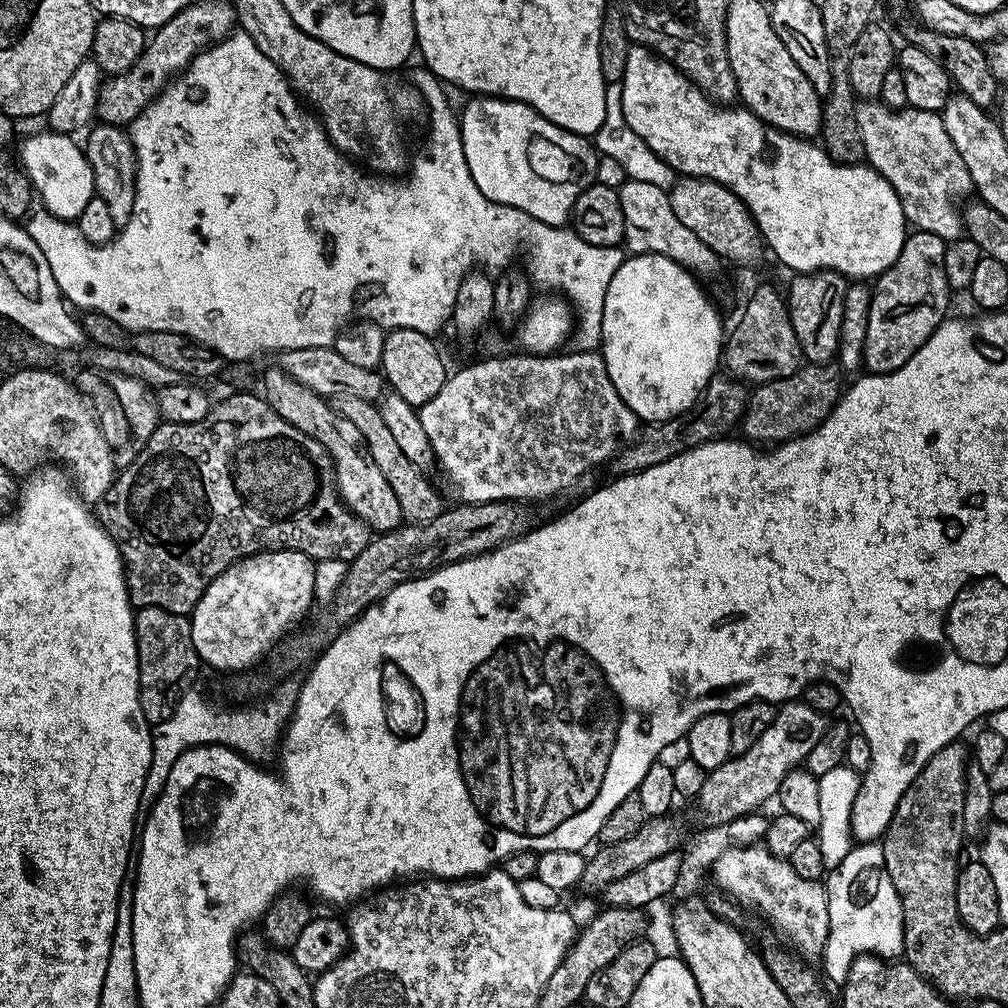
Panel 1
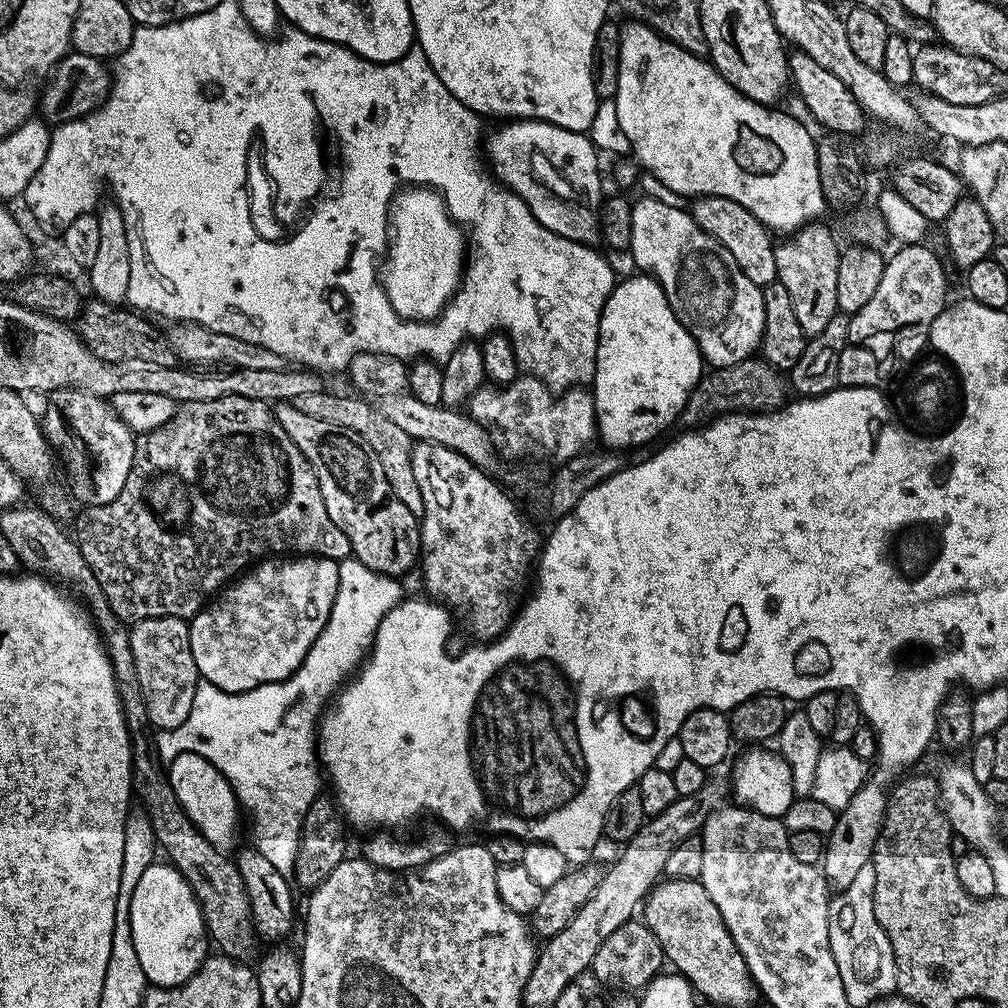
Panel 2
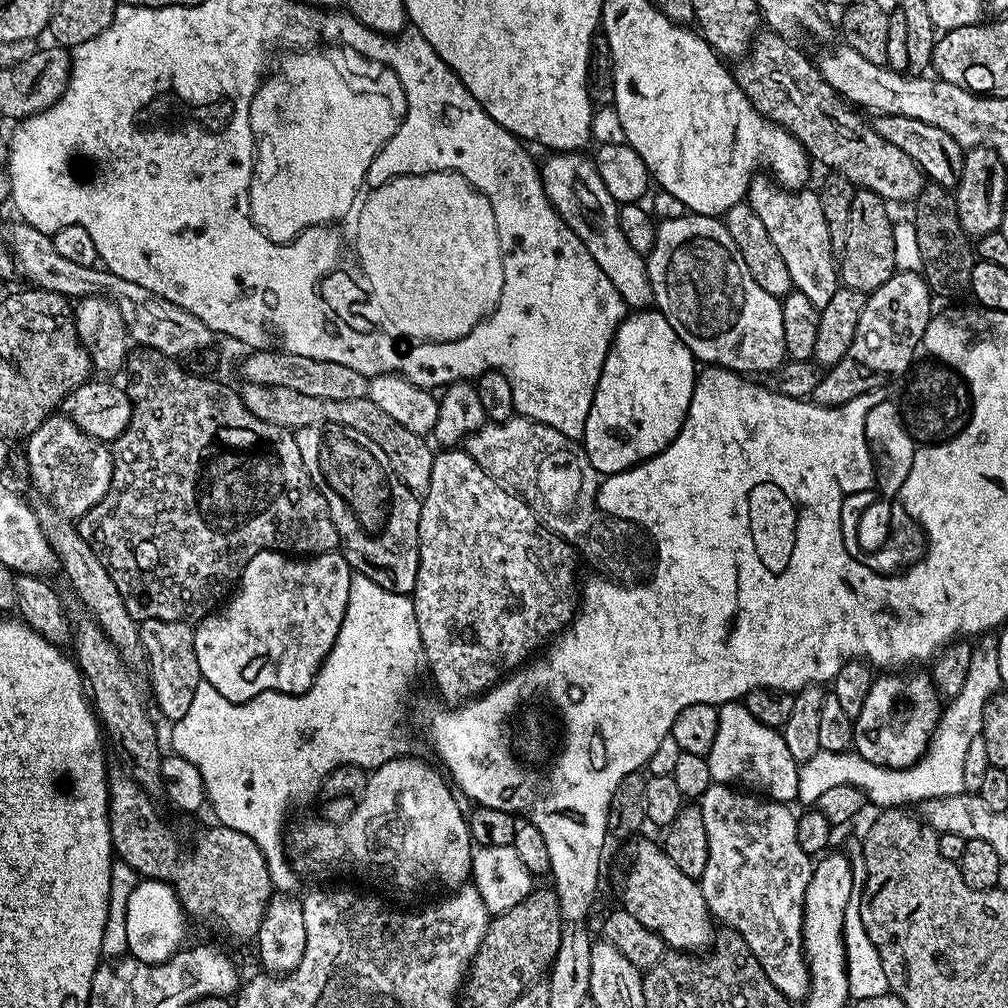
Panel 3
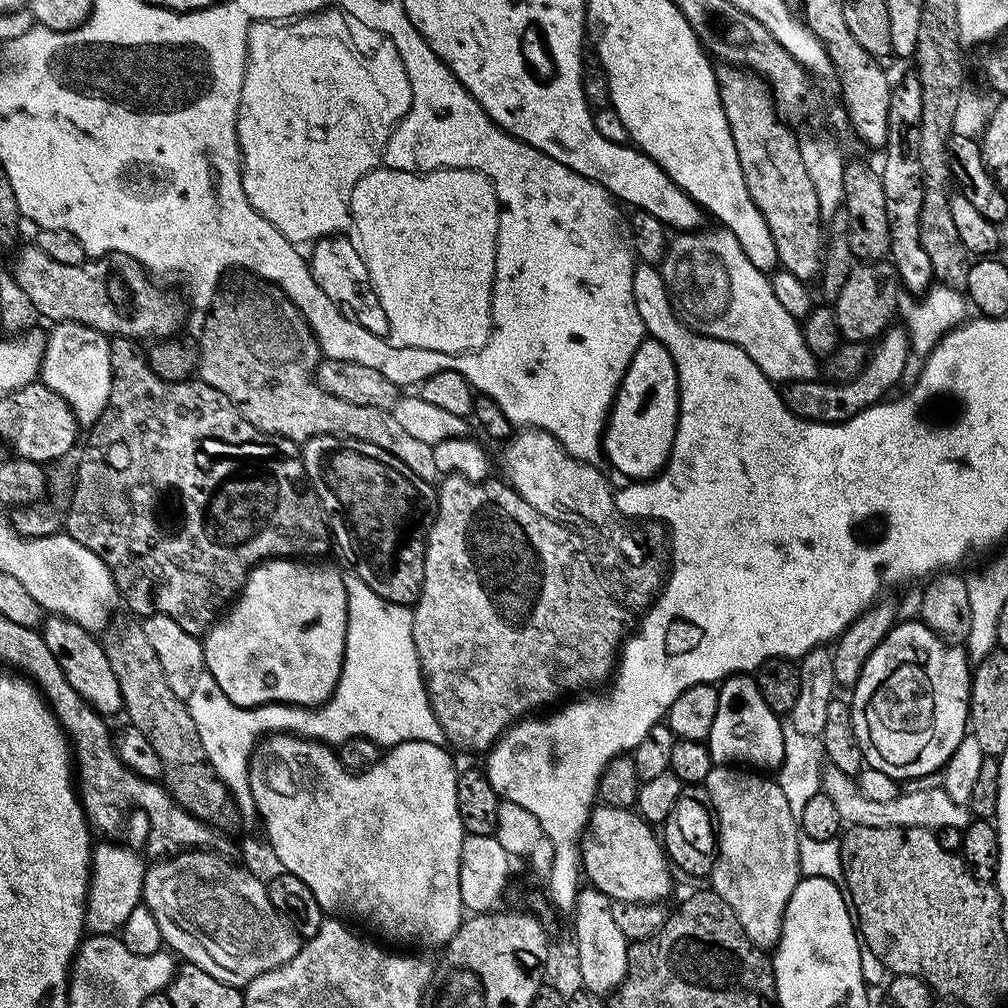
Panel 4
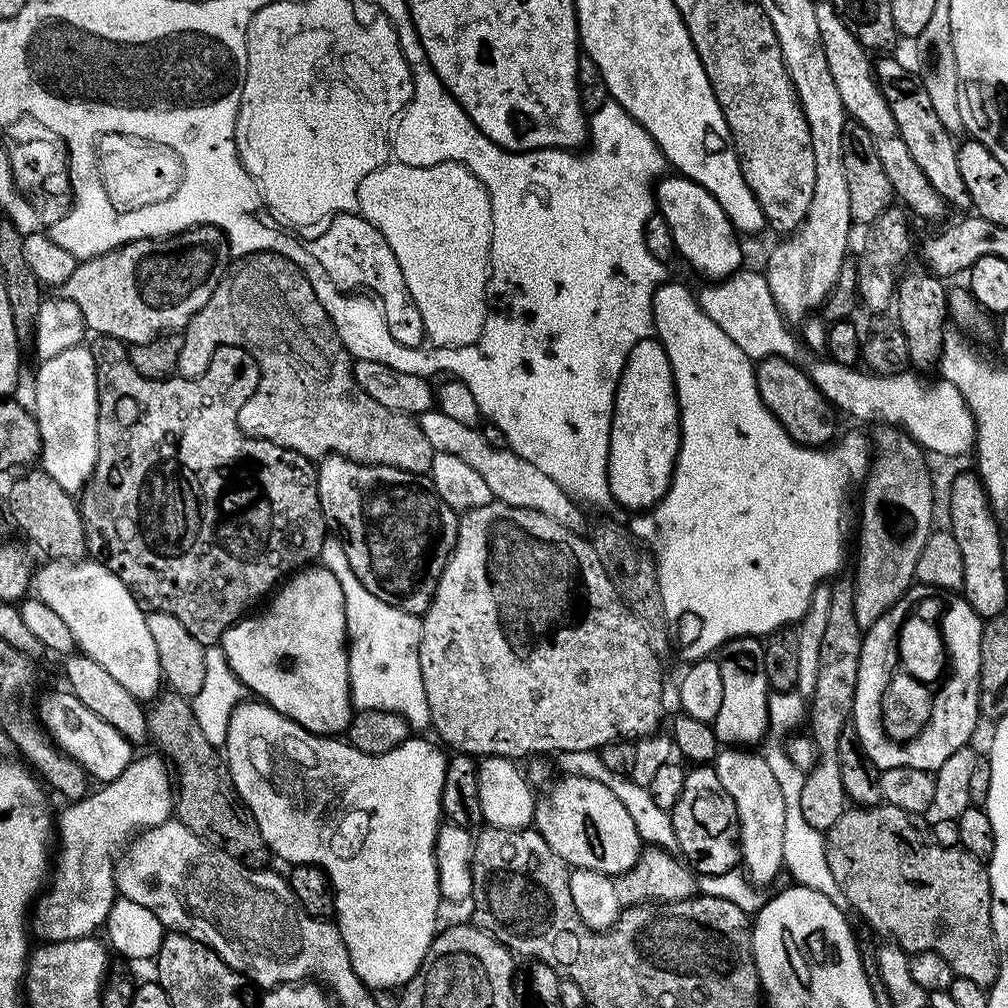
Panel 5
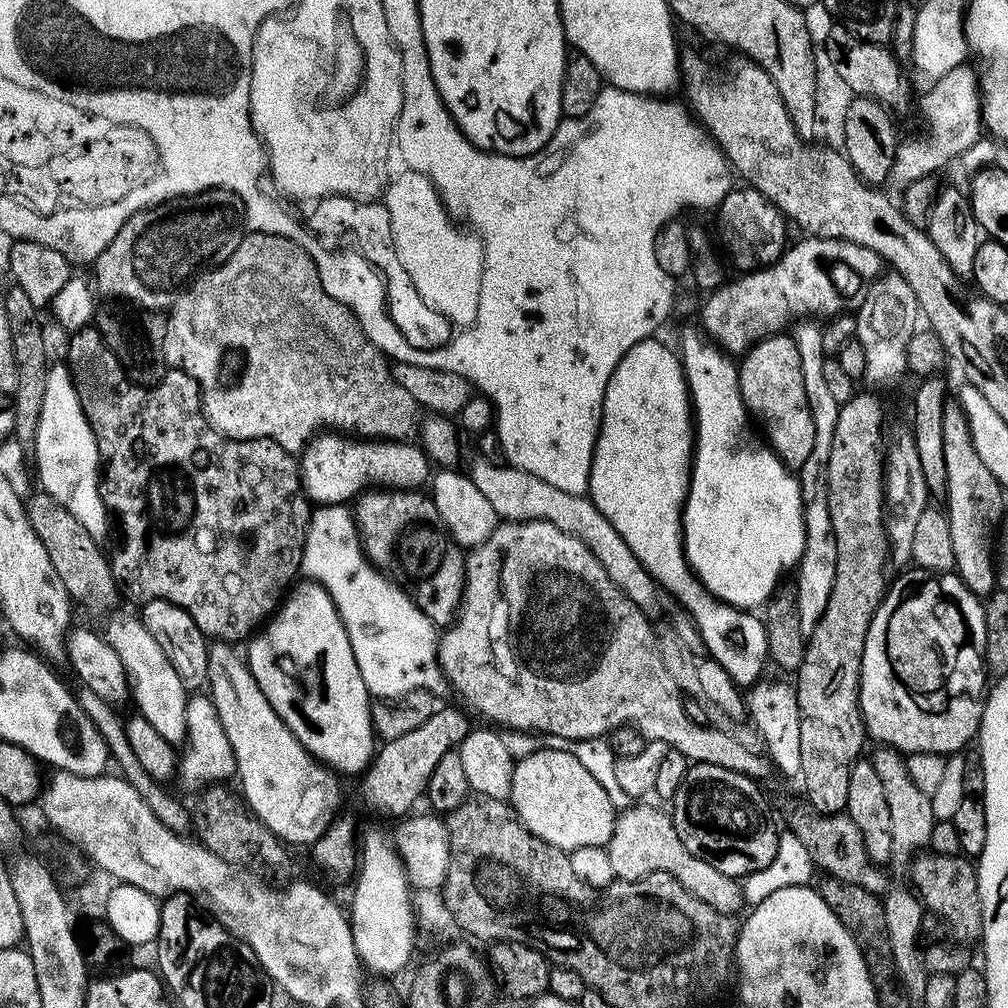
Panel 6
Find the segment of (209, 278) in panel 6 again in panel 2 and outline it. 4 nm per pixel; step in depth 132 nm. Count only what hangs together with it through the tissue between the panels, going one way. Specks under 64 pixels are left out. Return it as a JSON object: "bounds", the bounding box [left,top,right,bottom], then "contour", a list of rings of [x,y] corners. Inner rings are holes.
{"bounds":[294,390,424,514],"contour":[[[321,390],[314,394],[305,394],[303,398],[298,398],[294,403],[302,414],[311,414],[318,418],[318,422],[333,424],[346,430],[354,430],[364,441],[372,447],[374,454],[378,454],[378,462],[382,462],[382,470],[386,470],[386,482],[394,490],[394,494],[406,506],[406,510],[417,514],[423,513],[424,503],[422,502],[422,490],[418,490],[418,478],[414,478],[414,466],[412,465],[412,437],[406,434],[406,430],[401,430],[396,423],[390,422],[386,414],[380,412],[375,403],[361,398],[359,395],[335,396],[332,392]]]}

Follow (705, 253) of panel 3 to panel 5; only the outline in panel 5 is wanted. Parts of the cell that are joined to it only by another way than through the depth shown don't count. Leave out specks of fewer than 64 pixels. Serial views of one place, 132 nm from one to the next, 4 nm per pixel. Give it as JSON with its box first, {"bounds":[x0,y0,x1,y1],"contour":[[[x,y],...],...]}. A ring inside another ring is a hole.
{"bounds":[698,270,976,456],"contour":[[[741,270],[735,272],[733,276],[727,276],[725,280],[717,280],[715,282],[705,283],[704,289],[698,292],[698,303],[700,309],[707,314],[714,322],[718,322],[718,326],[726,335],[728,335],[736,345],[742,349],[754,362],[759,362],[768,356],[781,356],[790,361],[797,359],[796,355],[802,352],[802,344],[798,339],[795,331],[786,323],[784,315],[778,310],[778,306],[774,302],[774,298],[770,294],[770,286],[766,282],[766,278],[759,271],[748,272],[749,270]],[[827,358],[813,360],[816,361],[806,368],[808,377],[832,403],[837,413],[844,415],[845,412],[856,420],[876,420],[875,422],[902,426],[929,453],[964,456],[973,451],[976,442],[975,418],[958,387],[950,382],[940,378],[936,380],[937,384],[923,384],[916,377],[919,375],[912,370],[895,372],[893,376],[877,376],[856,366],[842,366]]]}

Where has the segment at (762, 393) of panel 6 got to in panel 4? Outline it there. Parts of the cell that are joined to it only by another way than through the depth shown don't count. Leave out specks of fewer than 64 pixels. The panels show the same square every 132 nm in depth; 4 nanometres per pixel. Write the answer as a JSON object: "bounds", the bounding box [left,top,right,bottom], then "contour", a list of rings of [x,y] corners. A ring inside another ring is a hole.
{"bounds":[782,327,910,424],"contour":[[[889,327],[888,331],[871,345],[864,361],[864,369],[853,380],[823,382],[824,384],[810,380],[785,383],[782,388],[784,404],[795,416],[804,420],[812,420],[816,424],[841,424],[872,404],[881,403],[891,393],[888,391],[892,388],[892,352],[907,353],[910,348],[907,332],[903,327],[896,327]]]}

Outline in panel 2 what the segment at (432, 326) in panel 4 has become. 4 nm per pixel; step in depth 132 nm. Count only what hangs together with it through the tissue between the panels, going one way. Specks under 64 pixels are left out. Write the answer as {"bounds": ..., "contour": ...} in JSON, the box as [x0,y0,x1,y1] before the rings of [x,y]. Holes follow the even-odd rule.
{"bounds":[382,186,466,320],"contour":[[[404,186],[392,197],[392,205],[388,208],[388,247],[386,255],[383,257],[384,272],[382,268],[382,287],[386,298],[390,298],[390,306],[394,306],[397,314],[405,320],[436,320],[443,313],[444,307],[456,294],[457,288],[462,284],[462,273],[466,267],[466,236],[461,225],[453,220],[448,213],[448,207],[444,205],[444,198],[435,188],[425,188],[423,186]]]}

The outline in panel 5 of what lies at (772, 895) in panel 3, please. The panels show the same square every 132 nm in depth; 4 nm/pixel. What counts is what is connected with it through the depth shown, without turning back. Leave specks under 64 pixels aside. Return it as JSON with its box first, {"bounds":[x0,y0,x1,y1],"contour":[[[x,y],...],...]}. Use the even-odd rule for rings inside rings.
{"bounds":[714,746,786,886],"contour":[[[724,746],[716,753],[714,767],[718,774],[718,779],[722,781],[722,786],[726,786],[726,794],[730,794],[730,798],[734,798],[734,806],[740,815],[740,858],[742,861],[743,871],[753,885],[761,886],[760,884],[768,884],[776,875],[781,874],[784,868],[784,855],[782,854],[782,834],[786,834],[786,802],[782,802],[782,789],[778,787],[778,781],[774,778],[774,773],[770,771],[770,766],[766,766],[763,755],[757,754],[756,756],[752,750],[745,750],[740,746]]]}

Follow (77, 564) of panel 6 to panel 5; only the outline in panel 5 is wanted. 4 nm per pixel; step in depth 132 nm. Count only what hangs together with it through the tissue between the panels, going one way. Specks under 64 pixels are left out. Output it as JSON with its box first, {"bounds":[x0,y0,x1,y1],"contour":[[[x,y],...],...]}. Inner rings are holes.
{"bounds":[4,468,85,560],"contour":[[[34,468],[24,476],[19,475],[12,486],[12,491],[5,497],[4,504],[13,522],[24,532],[25,536],[37,546],[37,548],[51,560],[80,560],[85,557],[85,528],[81,520],[81,514],[77,501],[71,493],[62,490],[62,486],[50,478],[43,469]]]}

